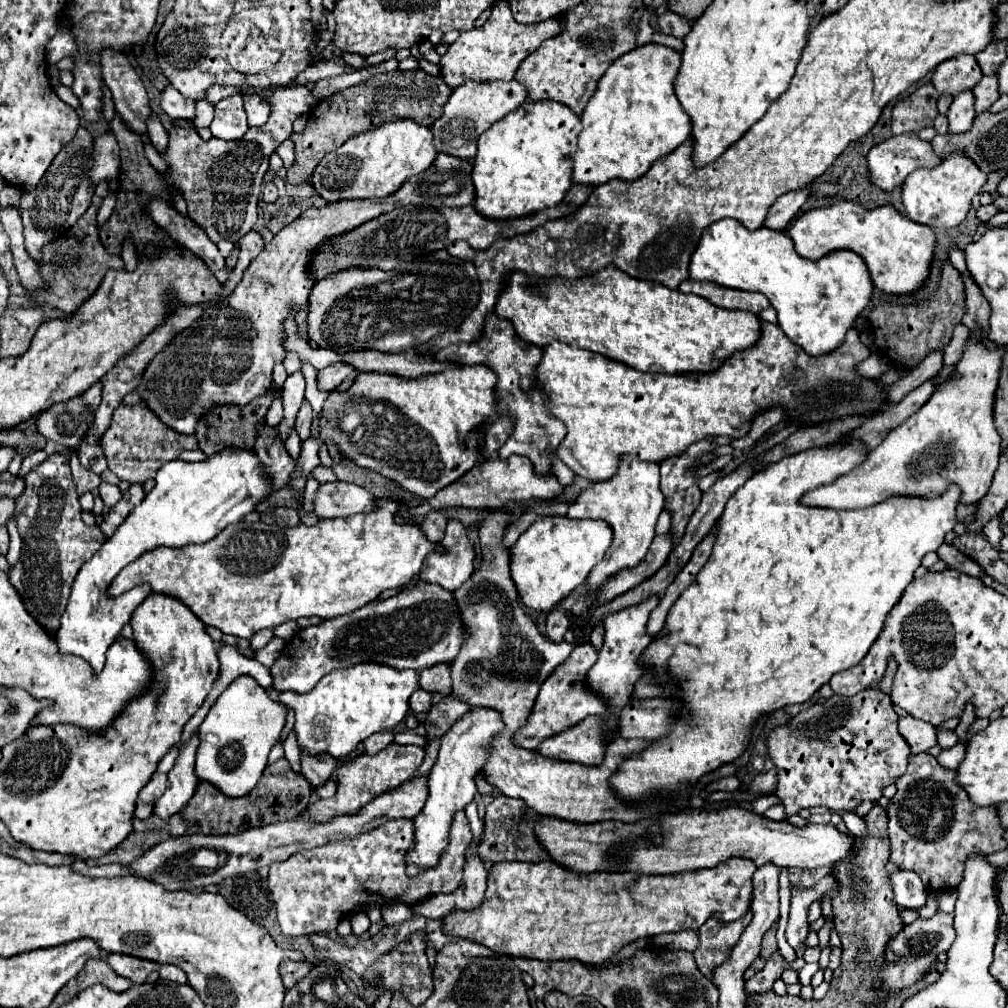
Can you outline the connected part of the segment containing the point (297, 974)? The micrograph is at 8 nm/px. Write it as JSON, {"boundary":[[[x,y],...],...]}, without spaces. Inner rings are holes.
{"boundary":[[[283,961],[281,963],[281,977],[285,981],[285,987],[287,989],[295,987],[309,973],[309,969],[313,969],[313,965],[307,961]]]}

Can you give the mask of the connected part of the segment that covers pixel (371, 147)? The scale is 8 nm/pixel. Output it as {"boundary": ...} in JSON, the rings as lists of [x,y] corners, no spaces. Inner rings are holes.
{"boundary":[[[397,119],[377,129],[359,133],[345,141],[333,153],[327,153],[315,167],[311,179],[313,187],[329,203],[339,199],[369,199],[387,197],[397,191],[409,177],[425,171],[437,157],[433,147],[433,131],[417,121]]]}

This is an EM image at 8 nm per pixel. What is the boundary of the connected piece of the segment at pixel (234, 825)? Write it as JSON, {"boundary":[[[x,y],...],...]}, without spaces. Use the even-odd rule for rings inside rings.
{"boundary":[[[283,757],[271,763],[257,787],[243,797],[225,797],[221,791],[211,785],[201,783],[189,805],[181,811],[183,821],[187,823],[187,833],[203,833],[203,835],[227,835],[227,833],[243,833],[245,829],[287,821],[301,813],[309,805],[311,787],[303,787],[303,775],[295,773],[291,763]]]}

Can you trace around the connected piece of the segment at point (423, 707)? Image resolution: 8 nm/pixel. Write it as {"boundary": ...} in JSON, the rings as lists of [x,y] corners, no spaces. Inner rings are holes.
{"boundary":[[[417,689],[417,693],[413,693],[413,697],[409,699],[409,707],[411,711],[415,713],[421,713],[421,711],[429,711],[433,705],[433,693],[425,691],[425,689]]]}

